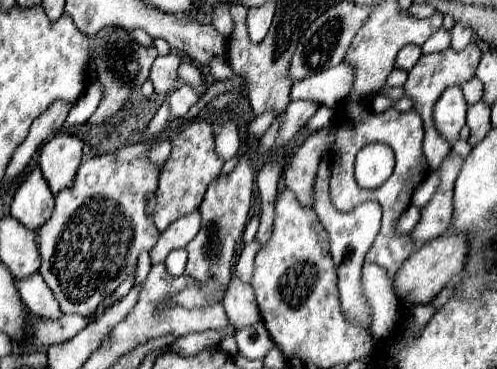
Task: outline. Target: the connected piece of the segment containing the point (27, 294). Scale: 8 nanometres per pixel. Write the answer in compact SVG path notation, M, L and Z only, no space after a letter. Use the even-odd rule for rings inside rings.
M31 274L27 278L17 278L15 288L23 304L33 316L61 316L59 304L55 304L53 292L47 288L39 274Z

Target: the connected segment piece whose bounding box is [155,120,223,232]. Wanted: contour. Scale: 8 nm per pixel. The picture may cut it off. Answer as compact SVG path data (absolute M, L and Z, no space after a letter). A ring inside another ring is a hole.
M207 120L189 122L181 130L181 134L173 140L171 156L159 176L159 196L157 196L157 210L155 210L157 230L163 232L171 222L199 208L209 184L219 178L221 168L223 168L223 160L215 152L211 124Z

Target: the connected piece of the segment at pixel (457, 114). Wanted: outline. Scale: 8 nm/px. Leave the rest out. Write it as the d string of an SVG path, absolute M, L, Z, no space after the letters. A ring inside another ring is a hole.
M459 86L447 88L433 108L435 128L451 146L459 140L459 132L465 124L465 112L467 112L467 102L463 100Z

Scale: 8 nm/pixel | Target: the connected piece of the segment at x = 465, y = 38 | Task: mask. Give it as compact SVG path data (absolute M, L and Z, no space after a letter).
M455 24L453 30L451 30L451 46L453 46L455 50L463 50L463 48L469 44L471 34L473 34L473 30L471 30L469 26Z

